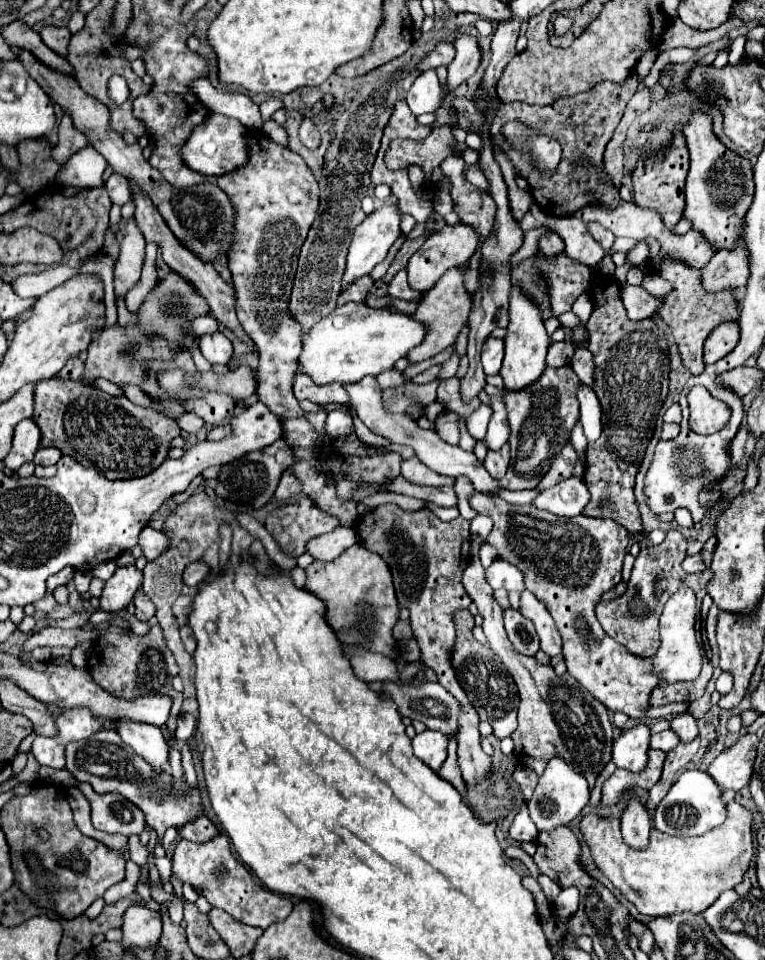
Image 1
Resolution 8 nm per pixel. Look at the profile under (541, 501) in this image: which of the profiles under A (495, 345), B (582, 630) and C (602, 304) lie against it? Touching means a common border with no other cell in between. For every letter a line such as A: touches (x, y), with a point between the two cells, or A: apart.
A: apart
B: touches (554, 513)
C: touches (588, 491)

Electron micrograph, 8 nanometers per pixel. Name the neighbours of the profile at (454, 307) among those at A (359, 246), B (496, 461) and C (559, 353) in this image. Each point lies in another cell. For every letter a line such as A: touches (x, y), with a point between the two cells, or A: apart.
A: apart
B: apart
C: apart

